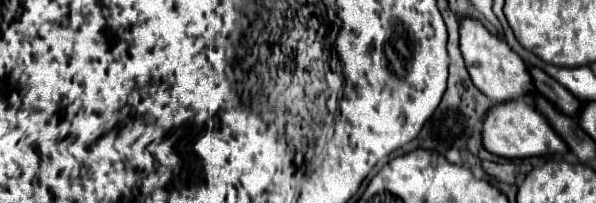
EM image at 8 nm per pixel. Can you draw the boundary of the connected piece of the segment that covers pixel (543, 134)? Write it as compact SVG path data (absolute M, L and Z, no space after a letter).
M518 98L502 104L494 104L486 116L482 118L482 146L504 158L528 158L528 156L542 156L548 152L566 152L566 144L558 134L554 134L552 126L548 124L542 114L538 114L536 106L528 102L528 98Z

